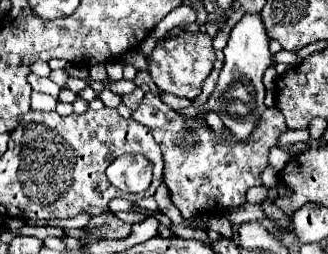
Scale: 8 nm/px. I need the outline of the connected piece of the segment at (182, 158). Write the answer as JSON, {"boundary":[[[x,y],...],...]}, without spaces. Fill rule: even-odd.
{"boundary":[[[146,93],[132,119],[152,129],[156,143],[162,149],[166,185],[172,203],[188,219],[198,213],[216,213],[216,209],[238,207],[246,203],[246,191],[254,185],[262,185],[262,171],[268,167],[268,155],[272,147],[278,147],[278,139],[288,131],[286,121],[278,109],[266,109],[258,121],[254,135],[248,141],[236,141],[228,131],[222,137],[214,137],[202,123],[180,117],[174,109],[162,103],[156,93]]]}

